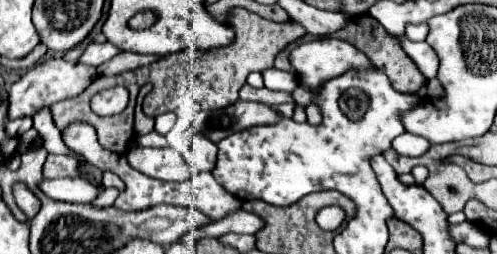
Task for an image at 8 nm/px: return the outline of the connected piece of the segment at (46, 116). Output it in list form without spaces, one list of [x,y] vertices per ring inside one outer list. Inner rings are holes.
[[[47,107],[47,109],[41,109],[41,113],[35,113],[35,117],[33,117],[33,127],[37,129],[41,143],[43,143],[43,147],[45,147],[49,153],[57,153],[57,155],[76,155],[81,165],[85,163],[85,159],[81,155],[71,151],[65,143],[61,141],[61,131],[55,127],[55,123],[53,123],[53,119],[51,119],[49,107]]]

